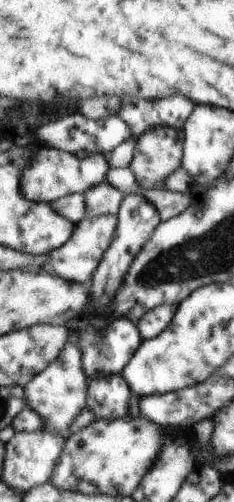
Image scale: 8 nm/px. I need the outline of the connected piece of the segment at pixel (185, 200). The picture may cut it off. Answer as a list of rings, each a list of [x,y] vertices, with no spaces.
[[[148,189],[144,191],[144,196],[155,204],[162,221],[170,221],[172,217],[178,217],[191,206],[194,193]]]

